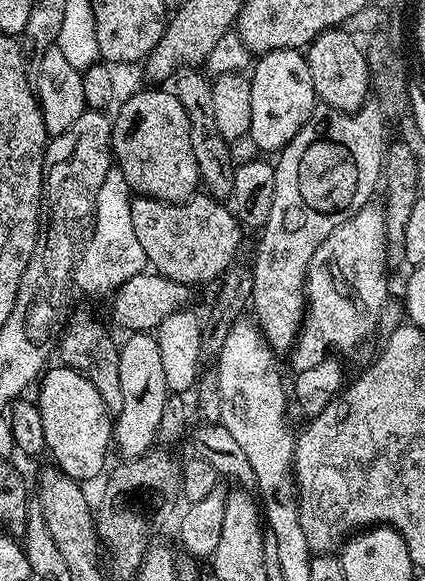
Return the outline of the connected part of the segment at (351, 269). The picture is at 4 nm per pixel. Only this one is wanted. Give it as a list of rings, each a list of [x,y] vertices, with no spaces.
[[[379,204],[363,205],[349,221],[339,225],[314,251],[306,278],[306,316],[291,350],[293,370],[306,371],[329,356],[331,349],[360,345],[381,324],[388,297],[386,223]]]

